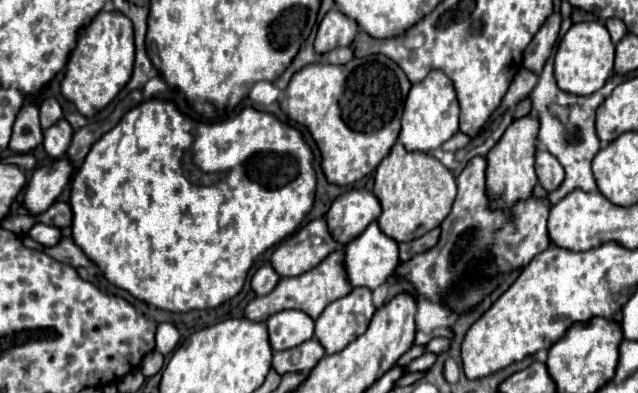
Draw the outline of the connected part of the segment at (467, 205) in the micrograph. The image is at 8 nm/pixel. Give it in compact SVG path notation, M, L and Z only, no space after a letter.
M475 156L457 178L457 198L441 224L439 244L423 254L413 256L409 262L399 264L395 270L399 276L405 276L413 286L417 286L419 294L425 294L433 302L441 302L441 294L445 294L451 284L461 278L469 260L487 246L493 250L495 262L491 268L485 266L485 274L495 274L505 272L507 268L527 266L535 254L543 252L551 244L547 236L549 206L545 202L539 202L533 196L525 202L519 202L513 208L513 220L501 210L489 208L489 200L485 200L485 166L485 158Z

